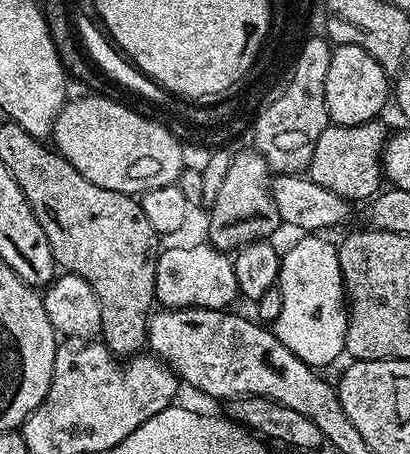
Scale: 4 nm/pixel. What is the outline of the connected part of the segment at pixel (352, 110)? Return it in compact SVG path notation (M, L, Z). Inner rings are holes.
M335 44L329 58L329 68L325 70L325 106L331 124L357 126L380 115L379 111L389 104L389 73L380 66L373 54L366 52L361 46L352 44Z

